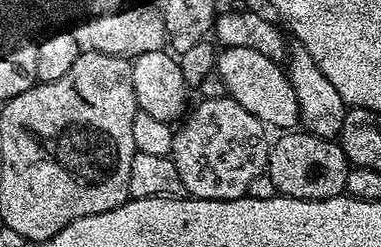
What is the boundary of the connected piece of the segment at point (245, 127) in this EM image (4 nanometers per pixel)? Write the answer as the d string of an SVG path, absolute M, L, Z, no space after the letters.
M229 97L225 99L202 99L177 124L174 132L174 144L170 155L176 165L176 173L180 173L180 181L184 185L186 195L195 199L241 199L258 178L267 174L266 163L270 159L271 140L266 140L268 128L260 122L244 105Z

